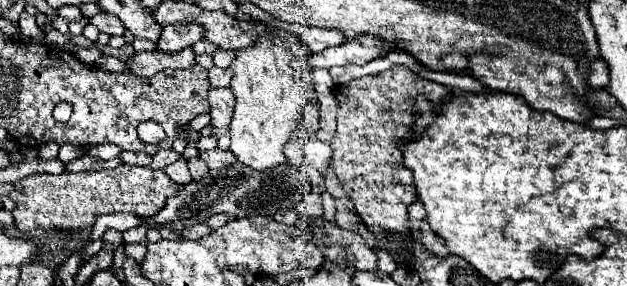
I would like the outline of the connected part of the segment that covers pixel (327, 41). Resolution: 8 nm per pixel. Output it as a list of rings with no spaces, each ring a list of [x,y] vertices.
[[[304,27],[300,35],[306,39],[312,53],[320,53],[328,47],[336,47],[336,45],[342,43],[342,33],[334,31],[334,29],[324,31],[324,29],[318,29],[318,27]]]

